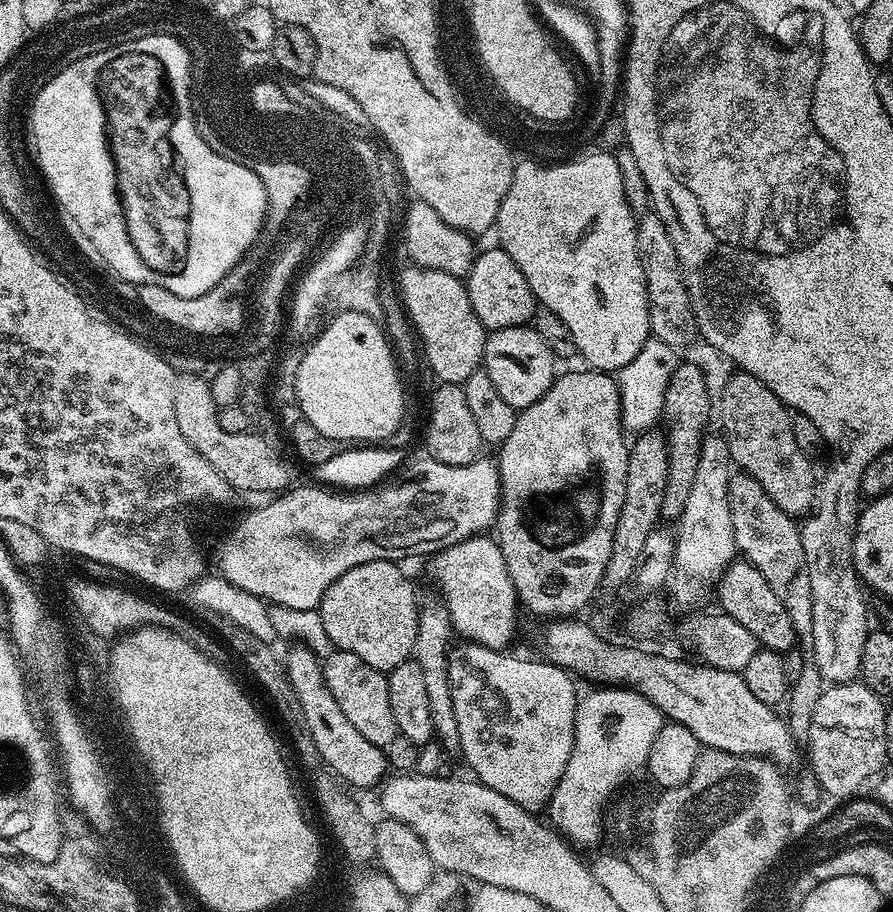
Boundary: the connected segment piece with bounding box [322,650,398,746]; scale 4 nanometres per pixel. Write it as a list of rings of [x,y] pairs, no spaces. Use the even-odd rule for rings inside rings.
[[[332,650],[323,657],[324,681],[334,694],[334,702],[338,702],[342,714],[360,731],[363,736],[370,738],[370,742],[385,745],[390,738],[397,736],[394,714],[390,710],[390,686],[387,675],[374,666],[366,666],[358,654],[350,654],[339,650]]]

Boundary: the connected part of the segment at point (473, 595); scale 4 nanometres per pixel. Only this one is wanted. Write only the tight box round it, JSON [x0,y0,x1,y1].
[430,534,518,649]

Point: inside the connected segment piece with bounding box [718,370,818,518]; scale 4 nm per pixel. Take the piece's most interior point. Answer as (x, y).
(758, 428)

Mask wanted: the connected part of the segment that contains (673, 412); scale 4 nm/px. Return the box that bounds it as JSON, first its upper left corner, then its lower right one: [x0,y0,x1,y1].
[660,363,714,521]

